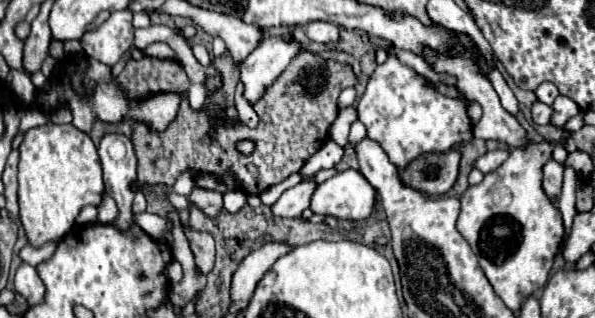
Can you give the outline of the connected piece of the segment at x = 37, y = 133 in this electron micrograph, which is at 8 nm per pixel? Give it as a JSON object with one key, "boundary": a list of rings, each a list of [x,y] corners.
{"boundary":[[[45,124],[39,128],[31,128],[25,132],[25,140],[19,146],[21,160],[19,160],[19,218],[25,228],[25,236],[31,246],[39,248],[47,242],[55,242],[63,238],[75,224],[77,214],[83,206],[93,204],[97,206],[103,196],[103,178],[101,178],[101,164],[91,138],[77,130],[73,124]]]}

